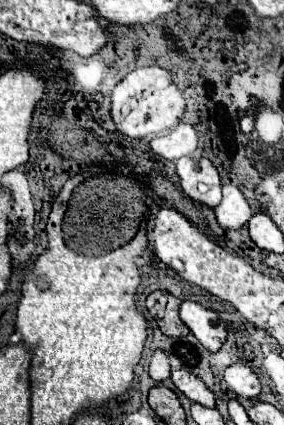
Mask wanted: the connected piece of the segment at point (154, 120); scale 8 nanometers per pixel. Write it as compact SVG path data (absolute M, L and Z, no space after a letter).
M159 65L133 69L115 87L111 97L111 117L117 129L131 139L139 139L145 135L155 135L165 129L171 129L183 119L183 115L185 115L183 91L173 83L169 71Z

